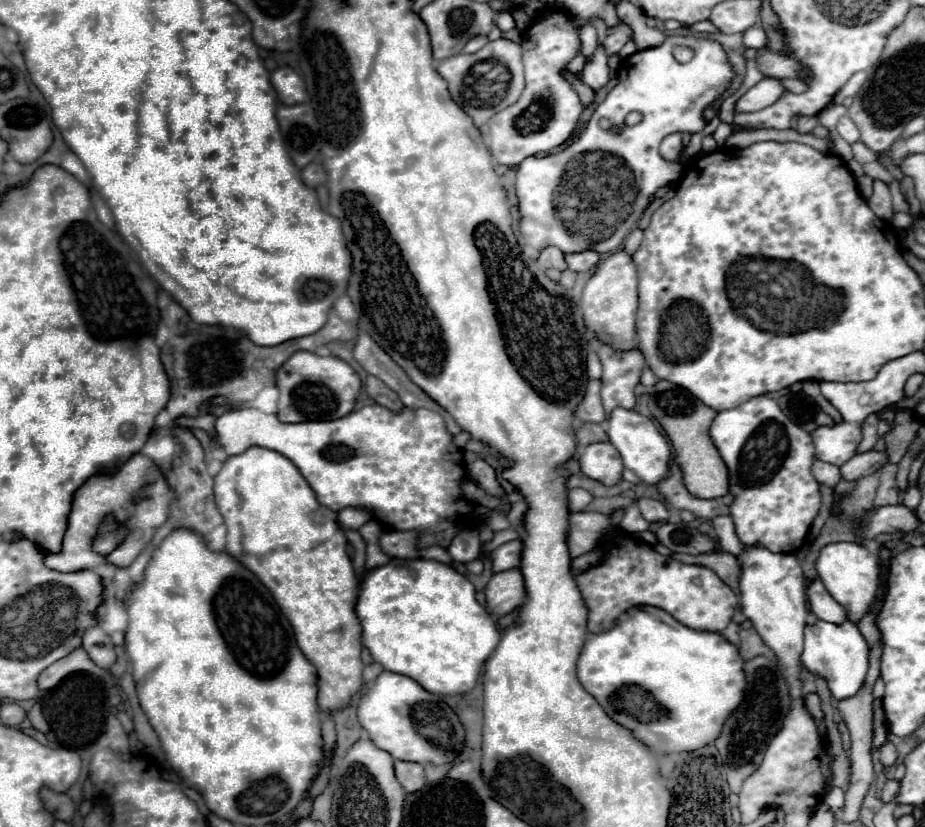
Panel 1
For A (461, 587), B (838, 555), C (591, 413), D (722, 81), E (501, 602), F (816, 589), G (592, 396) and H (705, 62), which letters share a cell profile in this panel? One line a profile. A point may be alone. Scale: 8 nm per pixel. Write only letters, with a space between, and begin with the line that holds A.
A
B
C G
D H
E
F

